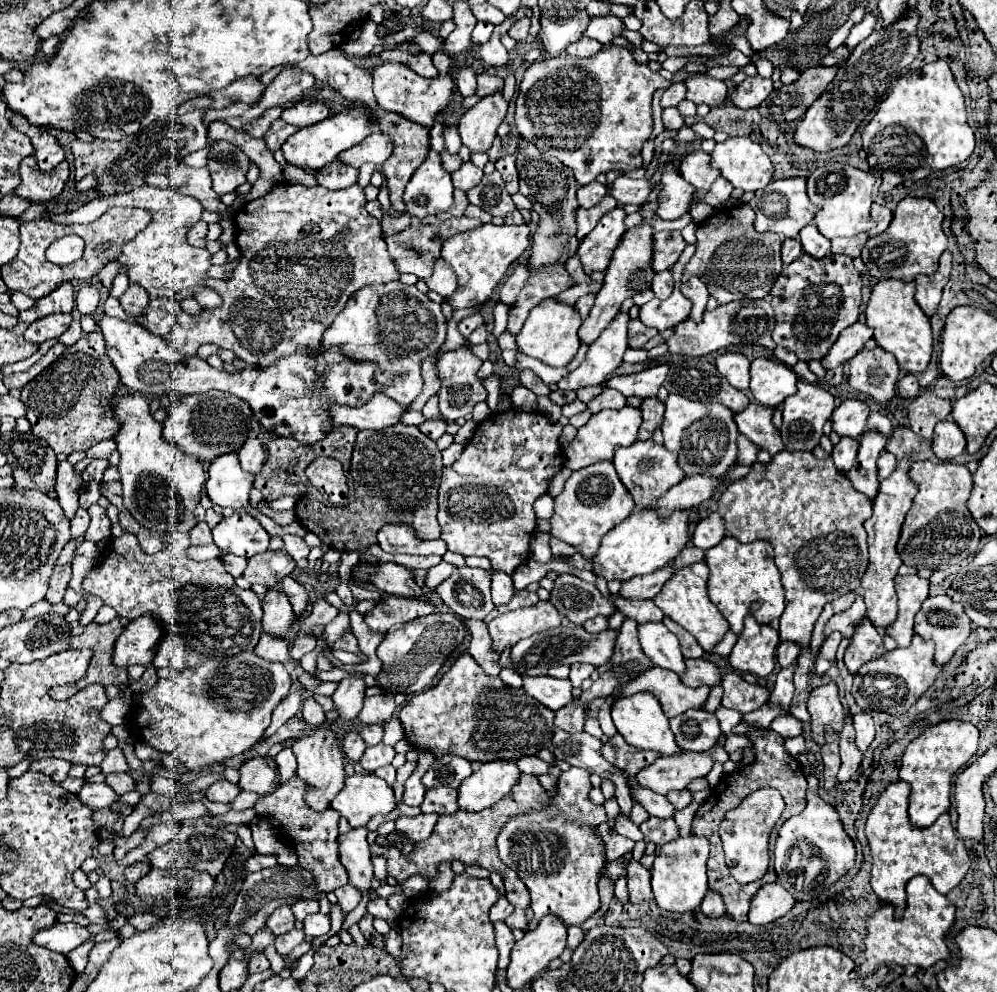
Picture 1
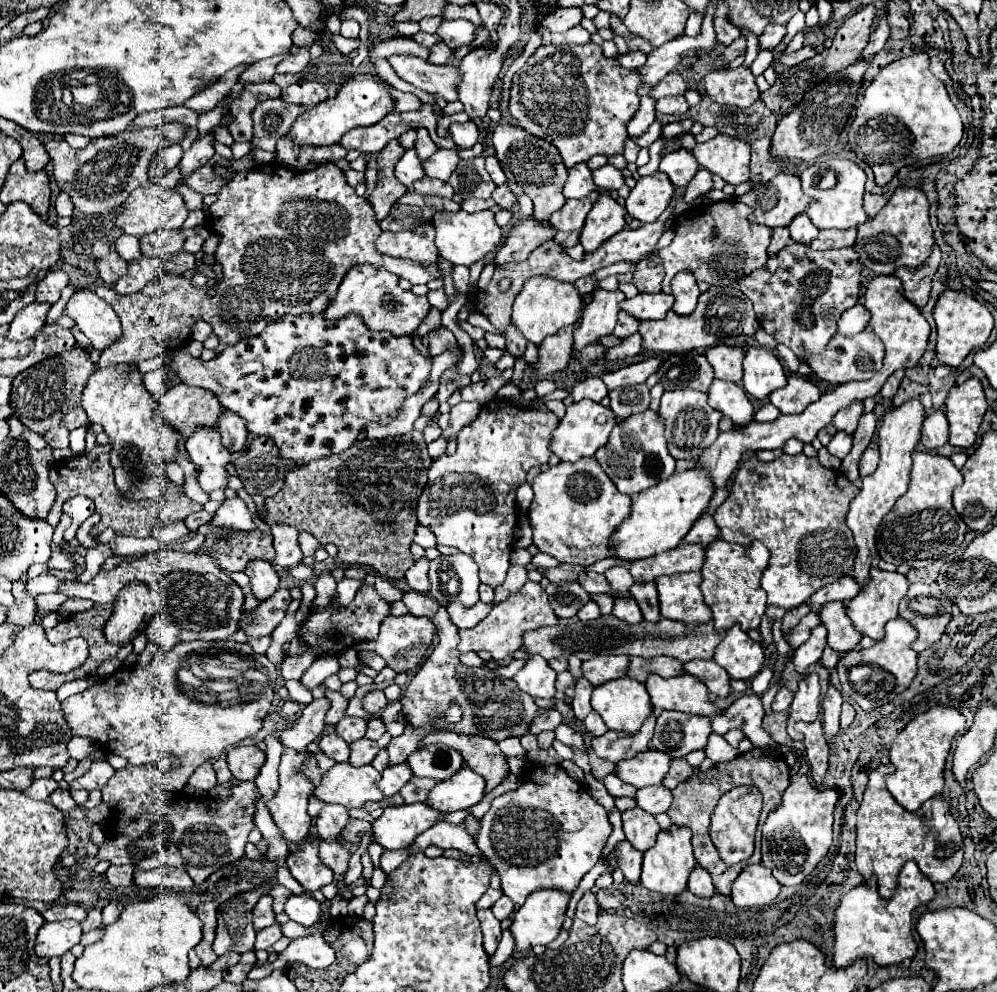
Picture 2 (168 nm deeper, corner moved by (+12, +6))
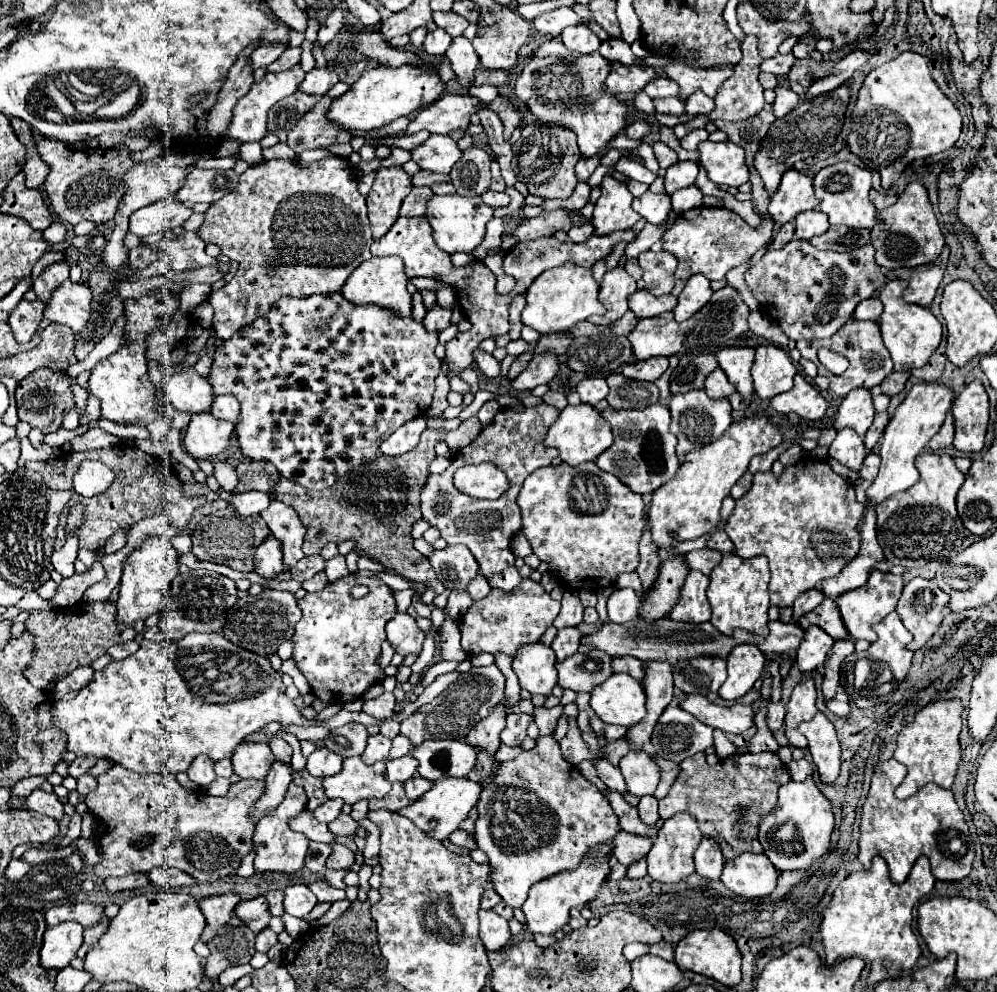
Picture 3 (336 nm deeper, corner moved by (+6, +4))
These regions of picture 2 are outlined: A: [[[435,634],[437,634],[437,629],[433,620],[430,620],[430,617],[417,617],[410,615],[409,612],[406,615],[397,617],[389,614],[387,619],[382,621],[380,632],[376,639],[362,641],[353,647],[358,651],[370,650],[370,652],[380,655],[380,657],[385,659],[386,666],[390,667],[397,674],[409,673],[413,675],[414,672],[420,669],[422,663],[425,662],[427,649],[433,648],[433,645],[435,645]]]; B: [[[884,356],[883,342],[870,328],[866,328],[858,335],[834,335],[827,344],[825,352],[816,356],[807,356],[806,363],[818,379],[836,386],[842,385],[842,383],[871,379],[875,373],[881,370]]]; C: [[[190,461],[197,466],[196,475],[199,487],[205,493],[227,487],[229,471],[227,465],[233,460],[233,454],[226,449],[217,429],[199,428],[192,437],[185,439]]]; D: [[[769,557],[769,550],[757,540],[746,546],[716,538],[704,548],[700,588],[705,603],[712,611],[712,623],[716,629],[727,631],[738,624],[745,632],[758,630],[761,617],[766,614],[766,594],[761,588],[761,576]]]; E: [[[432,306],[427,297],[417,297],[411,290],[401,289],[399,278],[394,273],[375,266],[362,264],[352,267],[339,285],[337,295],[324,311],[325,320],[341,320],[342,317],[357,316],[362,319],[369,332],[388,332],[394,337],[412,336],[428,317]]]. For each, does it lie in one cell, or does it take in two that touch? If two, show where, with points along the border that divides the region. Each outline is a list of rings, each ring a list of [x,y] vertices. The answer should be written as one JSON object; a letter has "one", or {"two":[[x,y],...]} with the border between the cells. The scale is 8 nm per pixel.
{"A":"one","B":"one","C":"one","D":"one","E":"one"}

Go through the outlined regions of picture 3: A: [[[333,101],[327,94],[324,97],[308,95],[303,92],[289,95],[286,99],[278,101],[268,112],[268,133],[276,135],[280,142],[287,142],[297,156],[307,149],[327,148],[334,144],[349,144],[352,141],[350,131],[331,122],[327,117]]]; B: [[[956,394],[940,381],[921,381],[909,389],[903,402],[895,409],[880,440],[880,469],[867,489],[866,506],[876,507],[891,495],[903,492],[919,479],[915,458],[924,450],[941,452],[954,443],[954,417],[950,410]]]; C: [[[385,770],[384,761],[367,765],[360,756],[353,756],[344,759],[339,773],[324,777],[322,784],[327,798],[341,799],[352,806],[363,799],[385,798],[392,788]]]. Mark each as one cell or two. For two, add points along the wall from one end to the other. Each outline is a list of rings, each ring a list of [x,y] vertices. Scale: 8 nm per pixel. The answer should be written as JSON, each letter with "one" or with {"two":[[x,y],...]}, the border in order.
{"A":{"two":[[318,97],[316,103],[288,132],[287,141]]},"B":{"two":[[949,411],[938,430],[928,441],[927,448]]},"C":"one"}

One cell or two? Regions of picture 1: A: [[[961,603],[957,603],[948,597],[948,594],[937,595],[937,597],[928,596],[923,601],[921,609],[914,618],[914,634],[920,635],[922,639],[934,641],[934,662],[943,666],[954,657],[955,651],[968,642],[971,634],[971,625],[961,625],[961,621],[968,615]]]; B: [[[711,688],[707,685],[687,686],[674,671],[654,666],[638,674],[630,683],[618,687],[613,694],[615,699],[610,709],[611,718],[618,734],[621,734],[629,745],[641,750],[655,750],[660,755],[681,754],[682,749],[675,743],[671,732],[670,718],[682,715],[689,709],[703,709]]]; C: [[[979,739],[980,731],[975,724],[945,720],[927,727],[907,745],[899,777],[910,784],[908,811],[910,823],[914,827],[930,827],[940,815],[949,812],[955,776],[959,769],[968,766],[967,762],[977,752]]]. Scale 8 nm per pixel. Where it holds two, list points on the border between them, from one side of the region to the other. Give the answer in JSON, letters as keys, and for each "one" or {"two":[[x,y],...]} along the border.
{"A":"one","B":{"two":[[615,698],[638,691],[648,691],[658,700],[664,714],[669,718]]},"C":"one"}

